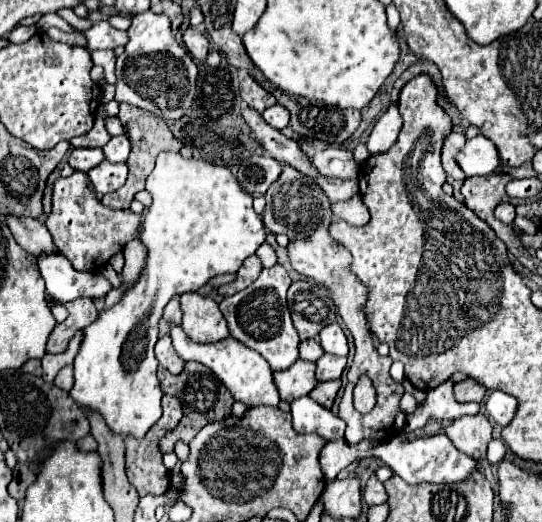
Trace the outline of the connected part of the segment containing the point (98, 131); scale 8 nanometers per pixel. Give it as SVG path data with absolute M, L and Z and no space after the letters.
M98 112L92 130L86 132L86 134L82 134L82 136L72 138L70 144L72 144L74 148L78 148L78 146L82 146L82 148L102 148L102 146L112 138L112 136L108 134L108 130L106 130L104 124L106 124L106 118L104 118L102 112Z

